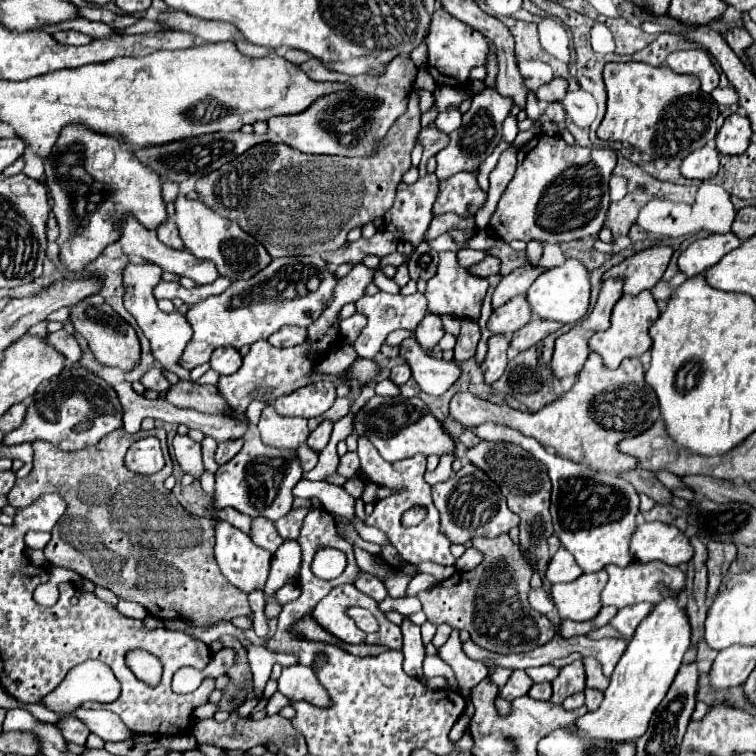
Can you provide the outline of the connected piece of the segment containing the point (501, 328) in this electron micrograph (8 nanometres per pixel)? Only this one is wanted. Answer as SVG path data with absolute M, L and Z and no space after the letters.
M516 296L514 300L506 302L504 306L492 310L488 318L488 330L492 334L512 336L516 330L520 330L530 320L532 320L532 312L526 302L526 296Z

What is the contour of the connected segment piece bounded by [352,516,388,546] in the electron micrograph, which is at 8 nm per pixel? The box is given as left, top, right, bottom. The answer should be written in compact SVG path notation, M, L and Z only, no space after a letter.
M354 516L352 518L352 524L354 524L354 528L356 528L356 532L364 538L364 540L368 540L368 542L374 542L374 544L388 544L388 538L384 536L384 532L380 532L378 528L372 528L372 526L366 526L358 516Z

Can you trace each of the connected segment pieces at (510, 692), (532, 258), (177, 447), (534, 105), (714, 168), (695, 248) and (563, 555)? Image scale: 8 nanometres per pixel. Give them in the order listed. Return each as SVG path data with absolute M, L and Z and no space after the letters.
M514 670L514 672L512 672L512 676L510 676L510 680L500 688L498 696L500 696L500 698L504 698L504 700L508 700L508 702L512 702L514 698L528 694L530 686L532 686L532 678L530 678L526 672Z
M530 240L526 246L526 252L528 252L528 262L538 264L544 252L544 244L540 244L540 240Z
M179 434L174 437L172 444L175 457L183 471L200 480L200 476L204 474L201 445L188 435Z
M528 90L528 96L526 96L526 114L528 114L528 118L532 118L532 120L536 120L536 118L542 116L540 106L538 106L538 100L536 100L536 96L534 96L532 90Z
M704 146L684 158L680 172L684 178L706 180L718 172L718 166L720 166L720 154L716 152L716 148Z
M712 234L700 240L694 240L678 258L678 270L692 278L702 274L708 266L716 264L724 254L740 246L740 238L730 234Z
M560 548L560 550L552 556L552 560L548 562L546 580L548 580L550 584L556 584L556 582L572 582L572 580L576 580L580 574L582 574L582 572L580 572L580 566L576 564L574 556L572 556L568 550Z

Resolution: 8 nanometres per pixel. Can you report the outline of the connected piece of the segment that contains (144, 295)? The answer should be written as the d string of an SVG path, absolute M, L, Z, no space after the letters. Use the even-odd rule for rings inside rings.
M128 262L128 266L124 268L122 278L124 278L124 288L126 288L124 306L126 306L126 310L136 318L138 326L142 328L142 332L146 334L146 338L150 340L154 358L156 358L158 364L162 364L166 370L178 374L180 380L190 382L190 370L184 370L184 366L180 366L180 356L182 356L188 340L192 338L192 326L188 326L186 316L179 313L178 310L171 313L158 310L156 298L154 298L154 294L152 294L152 290L154 290L154 288L158 286L158 282L162 280L162 268L160 268L158 264L152 264L152 262L142 262L142 264Z

